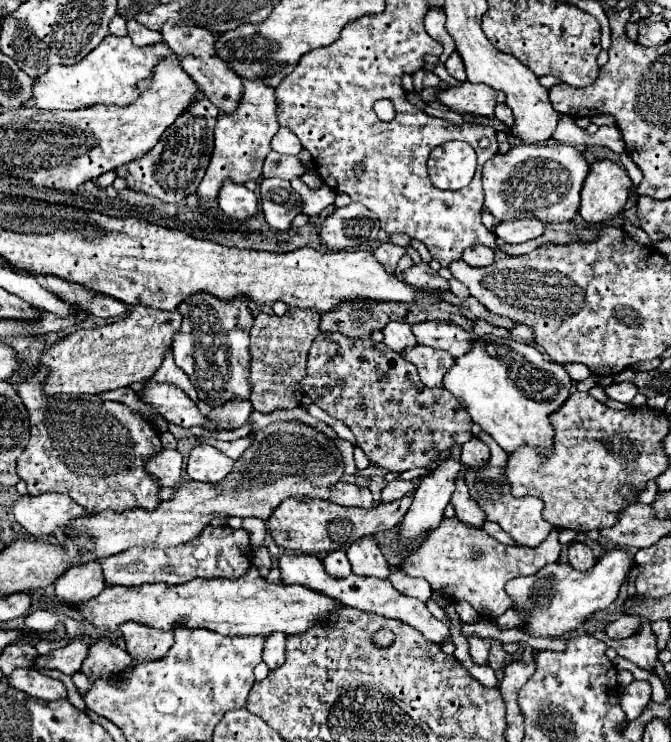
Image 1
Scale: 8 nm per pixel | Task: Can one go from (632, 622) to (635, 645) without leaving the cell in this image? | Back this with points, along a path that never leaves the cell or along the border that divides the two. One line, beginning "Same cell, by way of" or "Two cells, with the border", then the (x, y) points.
Two cells, with the border (603, 631), (612, 640), (630, 638), (630, 636), (635, 636), (640, 631), (641, 619)

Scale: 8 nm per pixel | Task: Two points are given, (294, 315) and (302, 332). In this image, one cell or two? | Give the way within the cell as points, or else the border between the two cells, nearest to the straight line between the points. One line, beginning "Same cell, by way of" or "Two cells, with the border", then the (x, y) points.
Same cell, by way of (297, 320)

